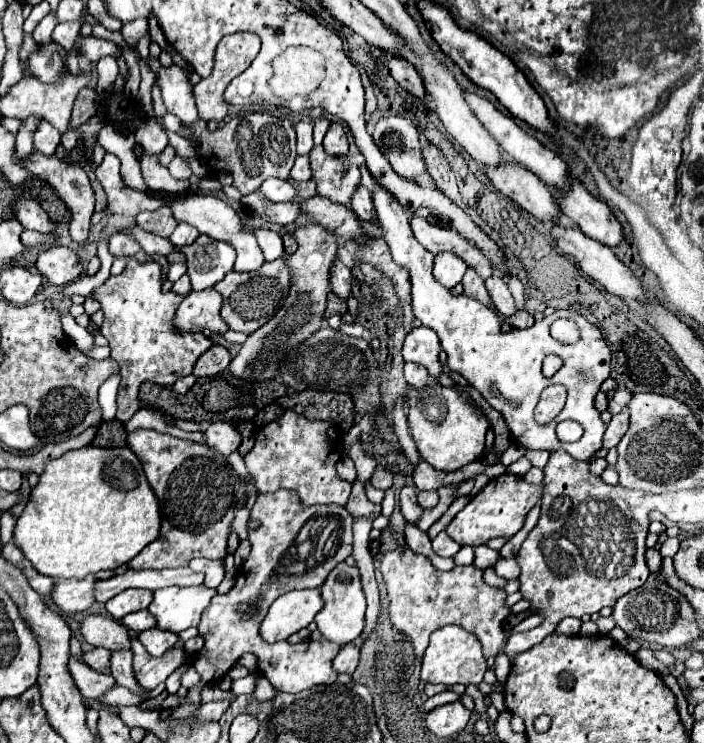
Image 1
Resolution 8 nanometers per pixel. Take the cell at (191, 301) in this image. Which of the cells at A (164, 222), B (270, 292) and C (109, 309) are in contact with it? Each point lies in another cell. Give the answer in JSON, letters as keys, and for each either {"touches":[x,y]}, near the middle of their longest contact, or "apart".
{"A":"apart","B":{"touches":[221,308]},"C":{"touches":[175,324]}}

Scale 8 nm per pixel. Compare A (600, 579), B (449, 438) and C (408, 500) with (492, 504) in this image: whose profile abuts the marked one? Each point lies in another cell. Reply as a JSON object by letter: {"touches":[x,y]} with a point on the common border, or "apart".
{"A":{"touches":[542,492]},"B":"apart","C":"apart"}

